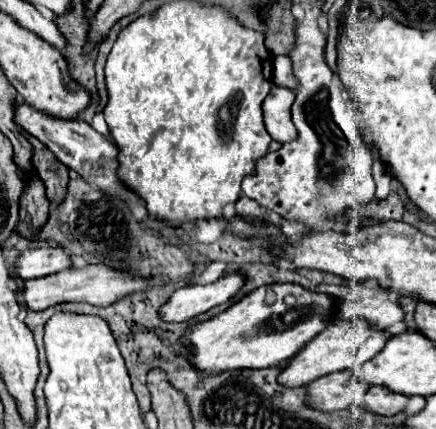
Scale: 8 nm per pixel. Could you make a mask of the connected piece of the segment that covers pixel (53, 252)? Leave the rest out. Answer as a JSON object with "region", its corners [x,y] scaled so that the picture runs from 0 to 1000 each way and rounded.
{"region":[[[99,573],[99,578],[80,578],[80,583],[57,583],[44,601],[39,601],[39,639],[57,653],[71,648],[99,648],[112,639],[126,639],[135,629],[163,625],[163,597],[149,587],[149,578],[131,573]]]}

